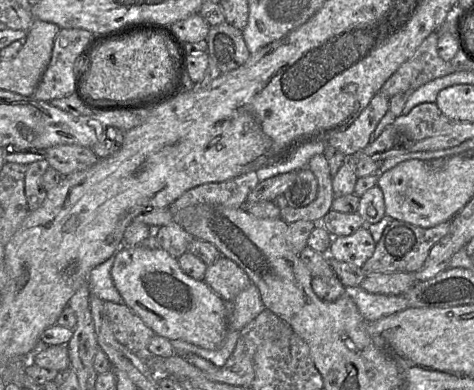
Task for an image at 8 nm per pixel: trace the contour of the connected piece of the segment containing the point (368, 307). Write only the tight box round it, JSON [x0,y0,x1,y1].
[347,286,416,322]

